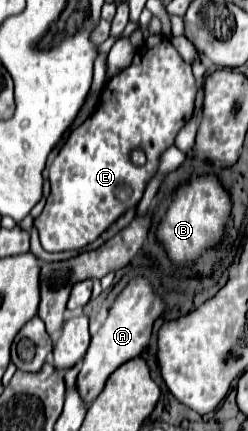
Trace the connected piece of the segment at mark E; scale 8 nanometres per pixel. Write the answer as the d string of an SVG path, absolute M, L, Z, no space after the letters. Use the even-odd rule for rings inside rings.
M158 34L148 36L144 42L146 46L140 46L136 50L132 64L126 70L122 70L118 76L114 76L110 82L106 82L94 114L70 134L66 146L60 150L60 154L50 166L52 192L46 200L42 214L34 220L34 226L38 228L40 234L40 242L48 252L86 248L102 232L106 232L110 224L118 220L118 216L122 216L128 208L136 206L144 194L148 180L154 176L158 168L160 154L174 144L176 134L192 116L196 82L190 64L182 60L178 50L170 44L166 36L158 36ZM136 148L144 150L148 158L144 166L136 166L130 160L130 152Z

